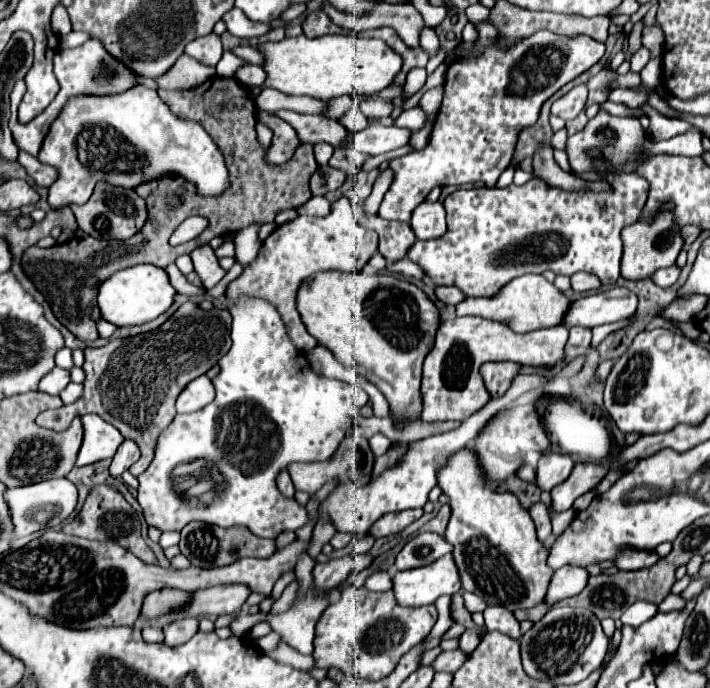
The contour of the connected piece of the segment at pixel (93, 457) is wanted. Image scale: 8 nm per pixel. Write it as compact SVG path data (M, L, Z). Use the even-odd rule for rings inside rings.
M97 414L81 416L81 424L85 430L85 438L79 450L77 466L87 466L105 458L113 458L119 444L123 442L121 432Z

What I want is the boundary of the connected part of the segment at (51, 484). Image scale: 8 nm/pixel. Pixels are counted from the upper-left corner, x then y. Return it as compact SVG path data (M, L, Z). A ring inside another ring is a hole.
M67 478L45 480L39 484L29 484L21 488L7 488L5 502L9 506L15 538L21 538L49 526L59 526L65 518L69 518L69 514L75 510L75 504L77 504L77 488Z

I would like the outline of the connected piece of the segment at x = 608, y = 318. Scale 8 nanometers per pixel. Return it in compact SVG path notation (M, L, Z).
M611 288L605 292L575 300L573 308L569 308L569 316L565 318L565 324L593 328L599 324L625 320L635 310L637 310L637 296L631 290Z

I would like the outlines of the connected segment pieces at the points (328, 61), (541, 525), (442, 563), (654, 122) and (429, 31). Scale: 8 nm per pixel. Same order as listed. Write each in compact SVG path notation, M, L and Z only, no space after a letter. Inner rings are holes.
M305 34L297 38L285 38L281 42L263 42L257 44L257 50L263 56L263 70L267 74L265 88L275 88L283 94L291 96L311 96L319 100L331 100L345 94L375 94L383 88L387 88L393 82L393 76L401 70L401 56L387 46L383 40L373 38L359 38L351 34L325 34L321 38L307 38Z
M539 502L539 504L531 506L529 514L531 514L531 518L533 518L535 526L537 526L537 538L541 542L545 542L551 536L551 518L549 518L549 512L547 512L545 504Z
M445 554L429 566L395 572L393 590L401 606L427 606L443 594L459 592L461 578L453 556Z
M643 106L641 110L645 110L649 114L651 126L647 130L647 136L651 140L667 140L667 138L673 138L673 136L683 134L683 132L687 132L687 130L693 128L693 124L689 124L689 122L685 122L681 118L665 118L665 116L661 116L651 106Z
M425 26L419 36L421 36L421 42L419 42L419 44L421 44L431 56L435 56L435 52L437 52L437 48L439 48L439 38L437 38L437 34L435 34L435 28Z

